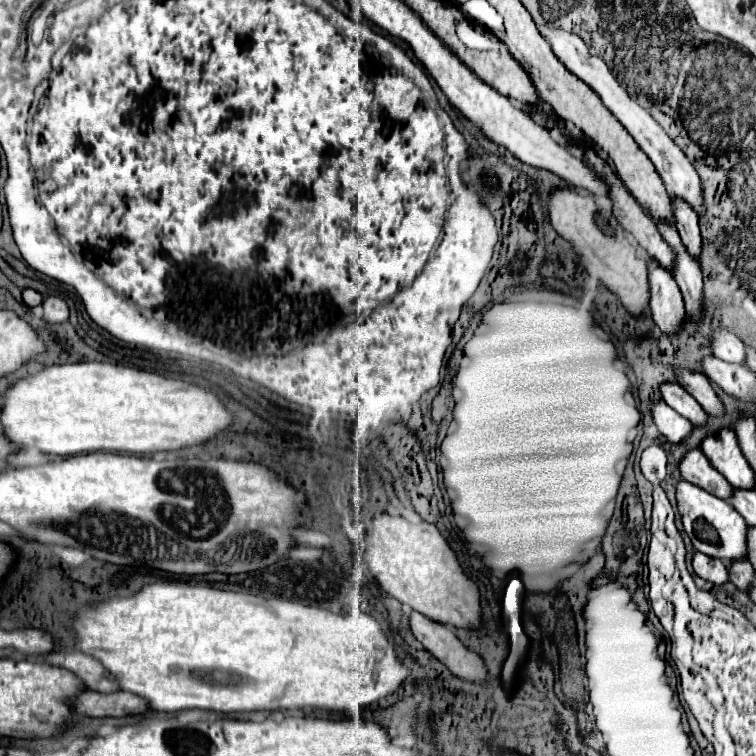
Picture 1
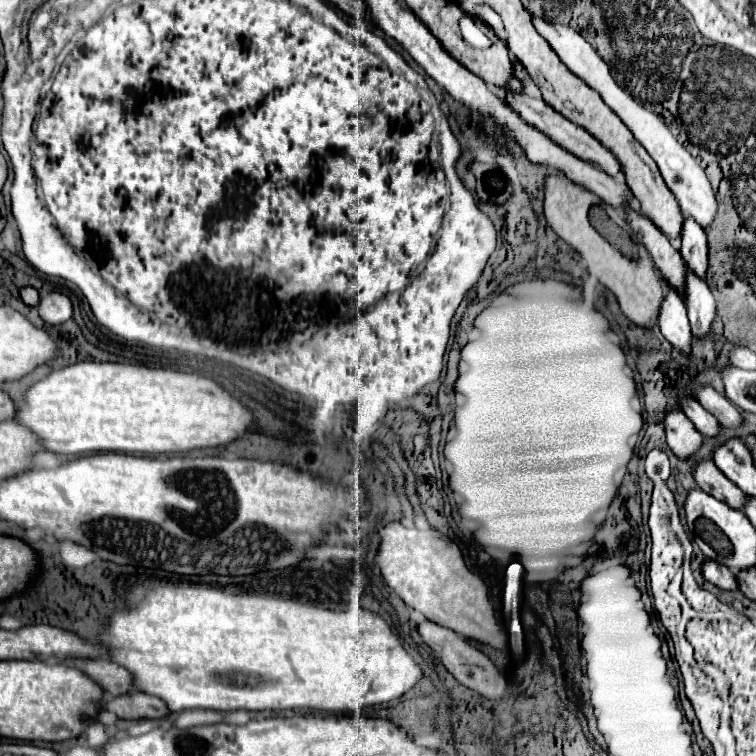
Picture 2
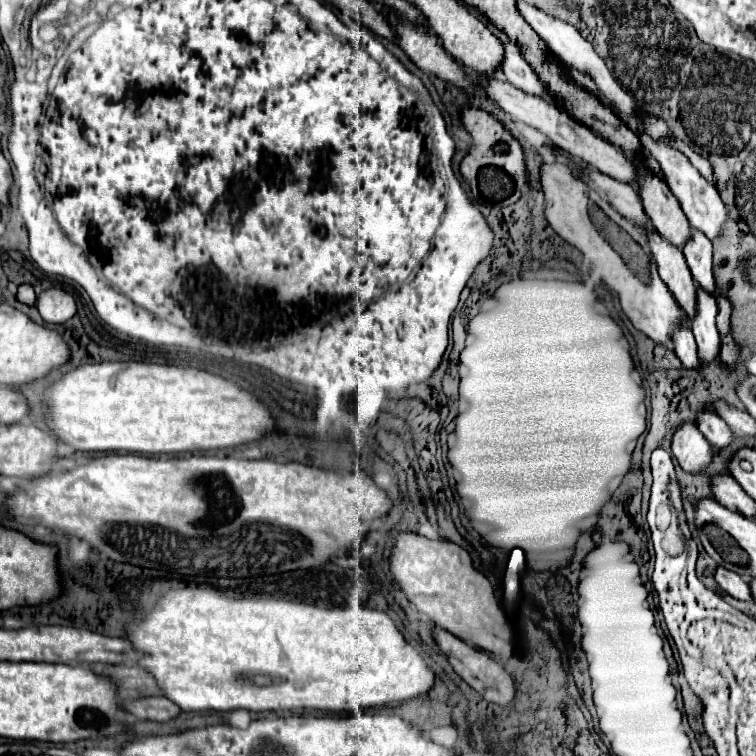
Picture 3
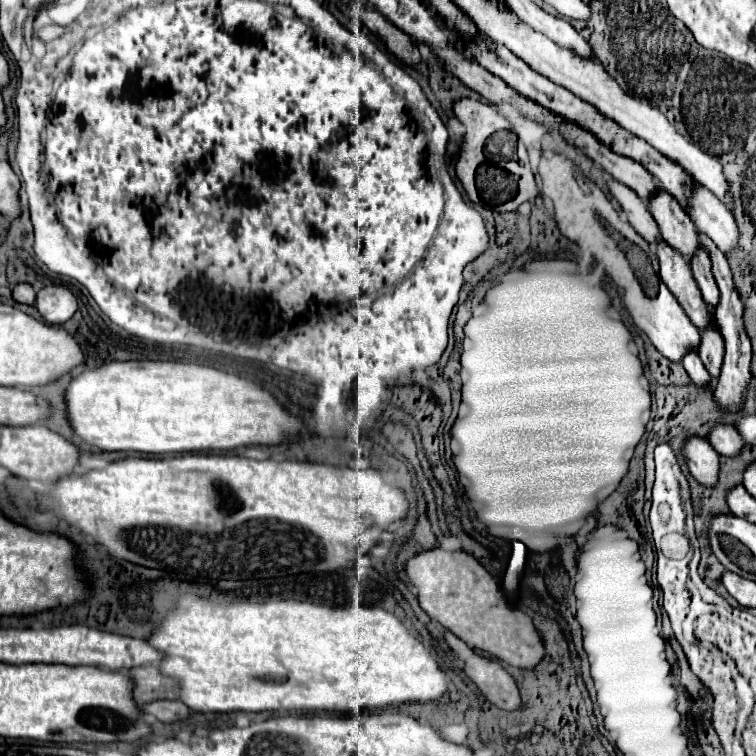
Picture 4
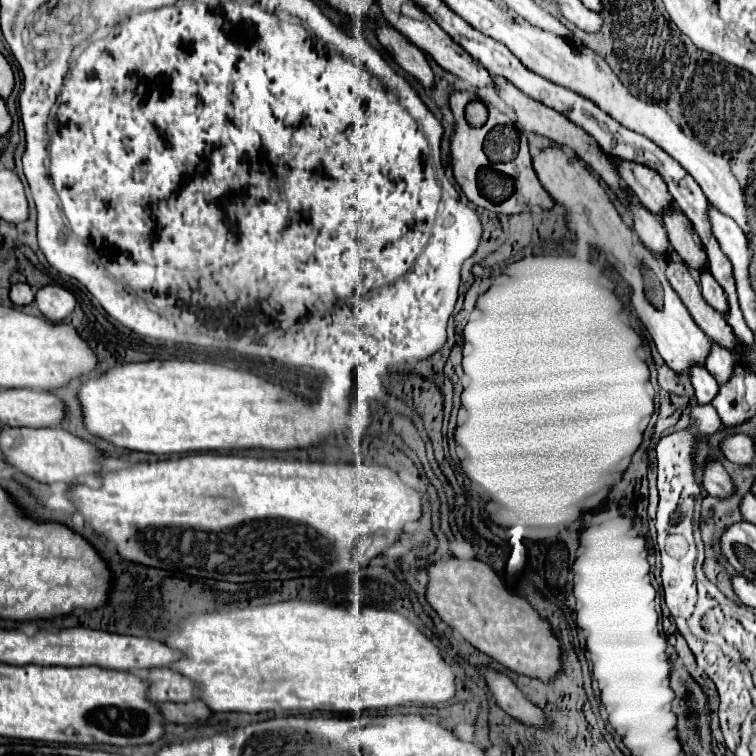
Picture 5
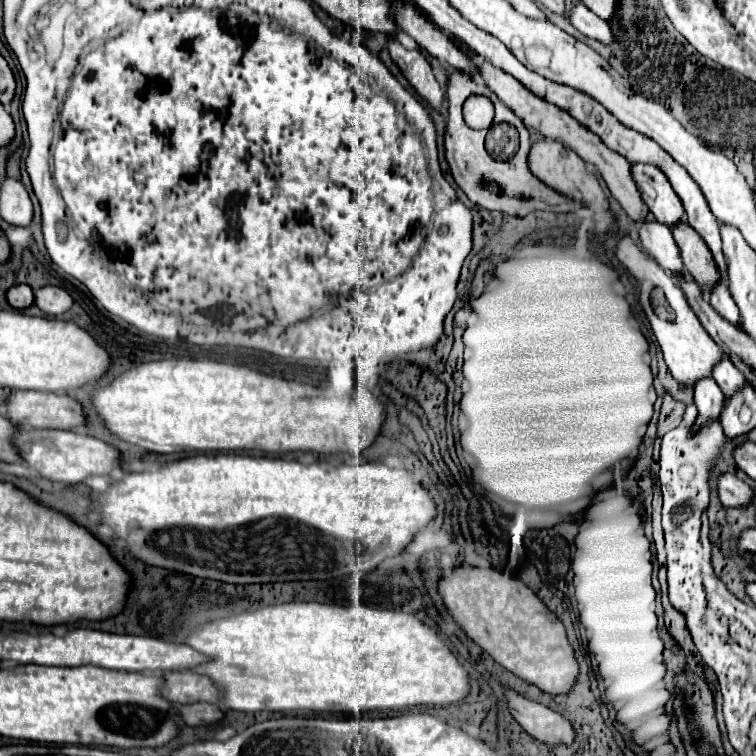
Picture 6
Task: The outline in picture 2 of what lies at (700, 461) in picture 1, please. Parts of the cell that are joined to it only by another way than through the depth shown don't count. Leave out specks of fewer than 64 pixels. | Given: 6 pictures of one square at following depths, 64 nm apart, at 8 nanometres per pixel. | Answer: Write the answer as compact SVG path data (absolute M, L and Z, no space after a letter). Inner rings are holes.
M698 462L696 470L694 470L694 478L698 482L698 486L708 492L710 496L714 496L716 500L732 506L734 510L742 510L744 502L746 502L746 494L732 482L728 480L714 462Z

